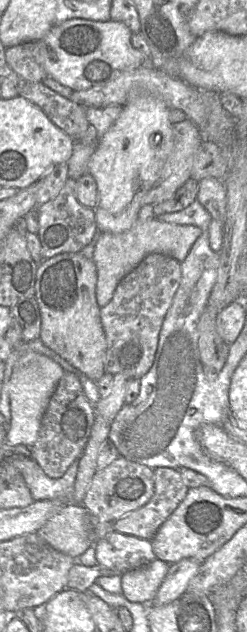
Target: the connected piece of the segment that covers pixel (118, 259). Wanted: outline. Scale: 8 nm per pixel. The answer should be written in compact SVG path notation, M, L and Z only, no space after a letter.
M158 218L140 222L121 233L102 232L92 257L97 268L96 299L98 305L105 306L112 298L118 283L150 253L162 253L182 262L201 230L194 225L180 225L163 222Z

